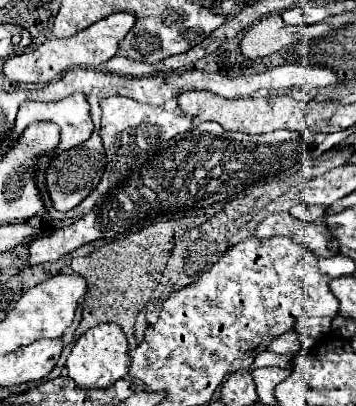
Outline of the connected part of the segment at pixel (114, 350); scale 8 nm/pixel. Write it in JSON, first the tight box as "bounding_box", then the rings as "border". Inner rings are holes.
{"bounding_box":[67,323,131,389],"border":[[[103,323],[87,333],[83,333],[81,339],[77,339],[69,359],[67,359],[67,369],[69,377],[83,389],[105,389],[111,387],[117,379],[123,379],[129,371],[131,357],[127,349],[127,339],[121,333],[121,329],[113,323]]]}

